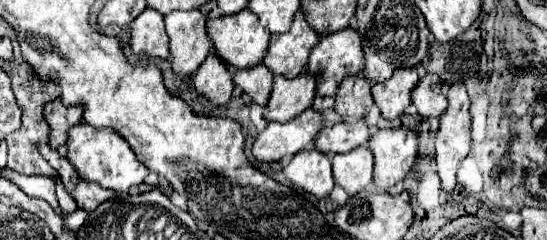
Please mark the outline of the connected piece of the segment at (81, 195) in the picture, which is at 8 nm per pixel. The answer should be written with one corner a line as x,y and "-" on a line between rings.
80,181
78,187
76,187
76,191
72,193
72,197
74,197
74,201
78,203
80,209
94,211
100,203
104,203
108,199
114,199
116,193
100,187
98,183
84,183
84,181

